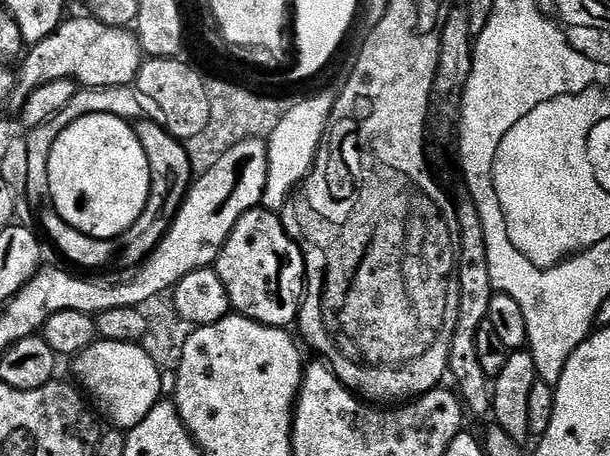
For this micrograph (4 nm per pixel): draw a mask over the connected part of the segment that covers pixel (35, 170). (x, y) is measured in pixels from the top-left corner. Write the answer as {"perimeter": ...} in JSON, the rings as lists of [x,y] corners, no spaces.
{"perimeter":[[[133,86],[82,87],[79,88],[61,113],[56,113],[50,121],[31,128],[25,136],[28,147],[28,181],[26,197],[35,213],[49,212],[52,206],[52,194],[49,189],[49,157],[54,141],[74,121],[88,115],[110,115],[125,121],[139,120],[145,114],[140,97]]]}

